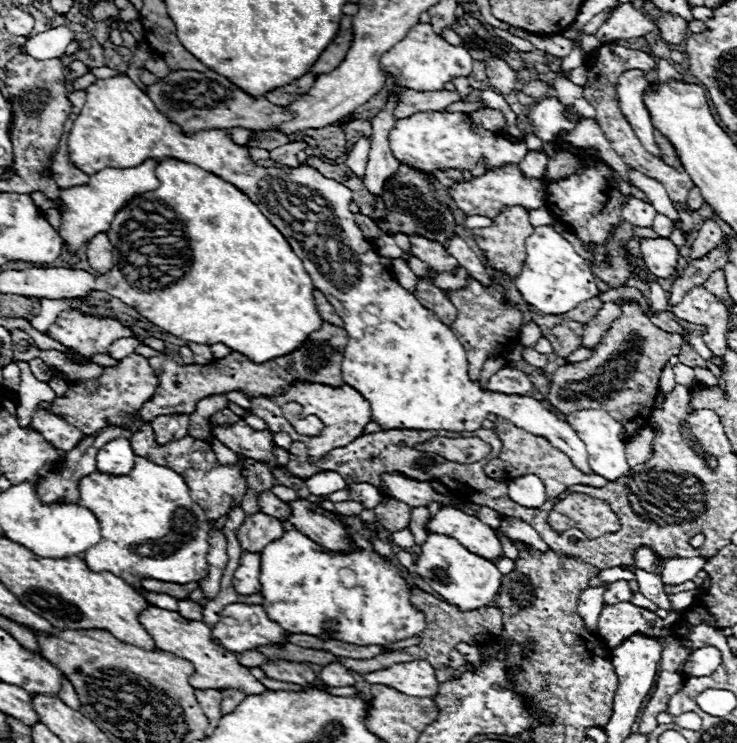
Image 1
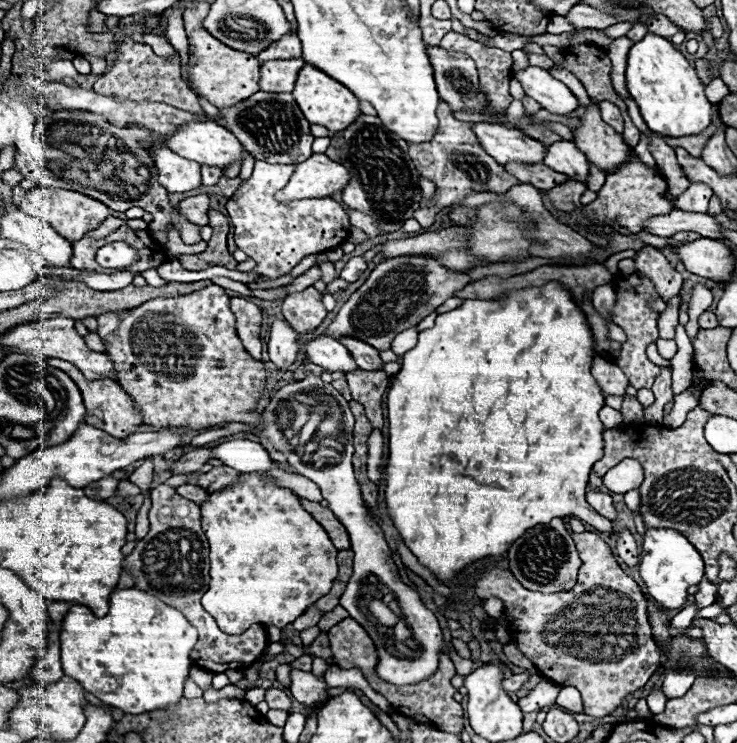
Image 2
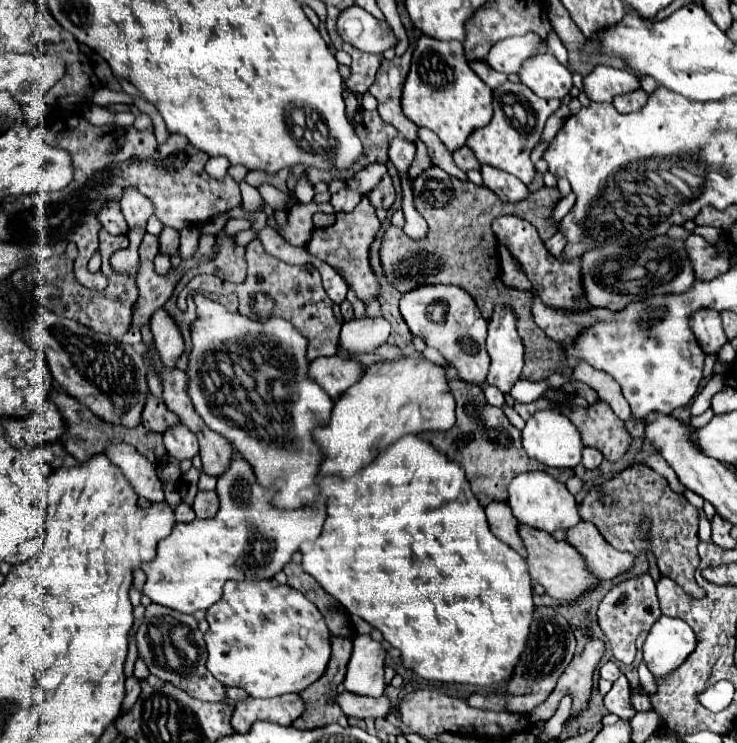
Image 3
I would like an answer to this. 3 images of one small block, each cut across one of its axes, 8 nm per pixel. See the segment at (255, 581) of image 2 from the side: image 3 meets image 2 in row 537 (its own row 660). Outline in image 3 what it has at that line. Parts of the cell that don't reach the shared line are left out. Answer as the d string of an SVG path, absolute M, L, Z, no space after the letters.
M274 578L226 582L222 598L206 612L210 624L204 634L208 660L208 672L224 686L236 686L246 690L254 698L272 698L286 692L300 692L316 682L326 670L330 658L330 634L318 608L298 590L288 584L278 584Z

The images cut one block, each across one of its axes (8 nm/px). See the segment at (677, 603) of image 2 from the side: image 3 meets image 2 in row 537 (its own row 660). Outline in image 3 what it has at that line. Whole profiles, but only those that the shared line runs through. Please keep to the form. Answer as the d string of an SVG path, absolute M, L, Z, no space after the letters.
M660 616L644 642L644 662L654 676L666 676L678 668L696 648L692 628L680 618Z

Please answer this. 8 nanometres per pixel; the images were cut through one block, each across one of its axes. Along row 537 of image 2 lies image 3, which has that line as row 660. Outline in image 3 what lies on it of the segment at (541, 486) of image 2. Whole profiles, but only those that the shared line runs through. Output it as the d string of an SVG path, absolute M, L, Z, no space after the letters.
M410 434L388 446L382 454L378 454L378 458L372 464L362 468L352 478L348 480L322 478L318 482L318 494L328 496L326 510L328 518L324 522L324 530L318 536L318 540L304 542L304 548L300 548L300 552L302 552L302 568L308 574L312 574L328 594L332 594L350 614L360 616L362 620L378 628L384 640L388 640L394 648L402 652L402 664L424 680L438 680L448 684L472 684L480 688L500 686L510 680L510 674L514 672L514 666L520 660L522 650L526 648L526 640L530 636L530 622L534 618L532 582L528 576L526 560L520 554L516 554L514 548L510 548L490 532L484 508L472 494L464 470L458 464L438 454L426 440L420 440L418 436Z

